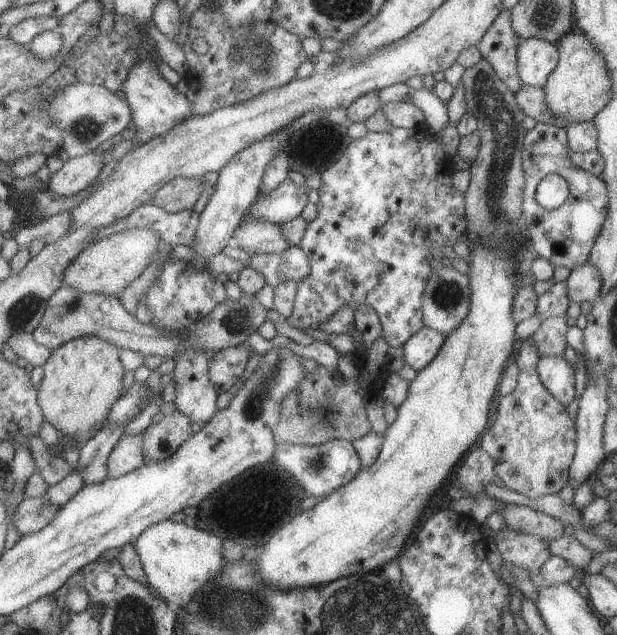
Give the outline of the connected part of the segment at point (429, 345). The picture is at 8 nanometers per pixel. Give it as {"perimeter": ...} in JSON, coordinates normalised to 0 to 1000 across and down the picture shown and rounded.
{"perimeter":[[[687,515],[674,521],[668,531],[661,531],[655,543],[650,543],[655,572],[674,584],[687,581],[700,564],[710,559],[720,534],[723,526],[697,517]]]}

